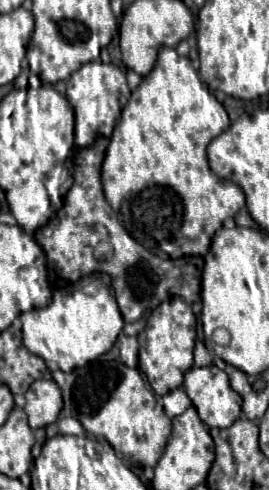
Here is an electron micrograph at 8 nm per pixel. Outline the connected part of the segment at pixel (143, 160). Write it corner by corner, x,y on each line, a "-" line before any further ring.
164,46
158,52
154,70
144,76
142,84
132,92
121,115
102,164
102,184
108,204
116,210
128,234
148,252
168,260
182,256
206,256
212,234
222,228
226,218
234,218
244,206
242,188
218,178
206,160
206,146
210,140
220,136
230,126
224,106
198,78
192,62
186,56
180,56
174,48

